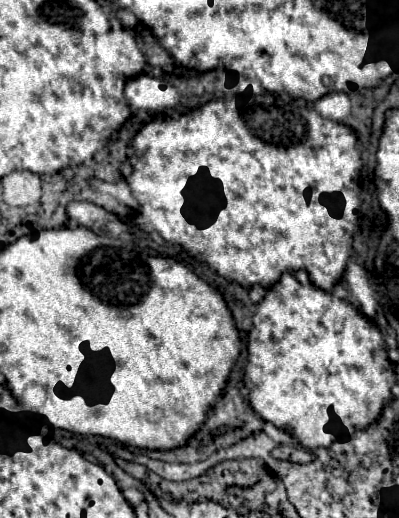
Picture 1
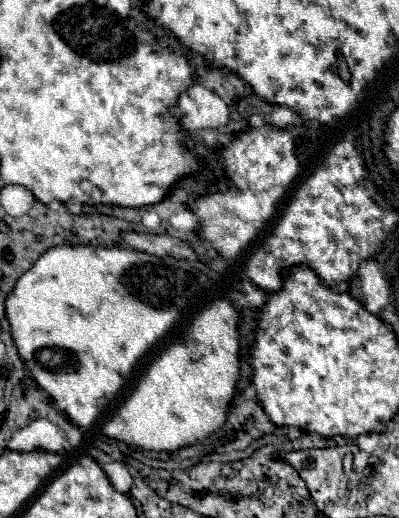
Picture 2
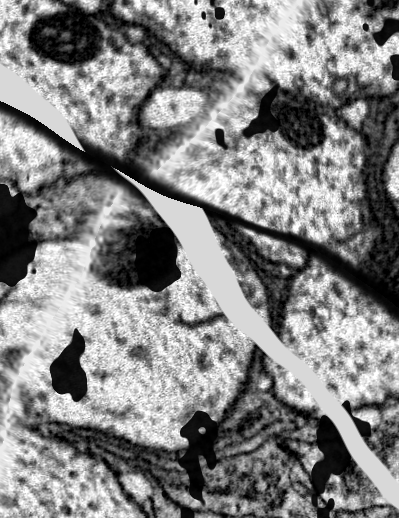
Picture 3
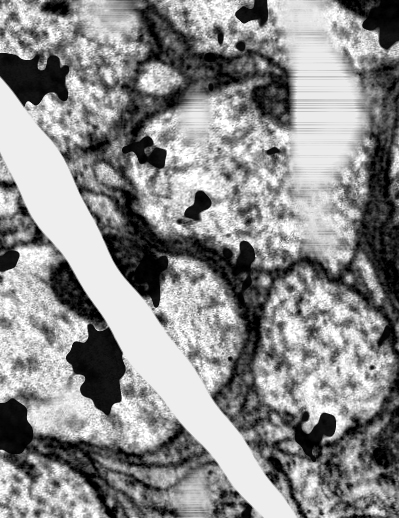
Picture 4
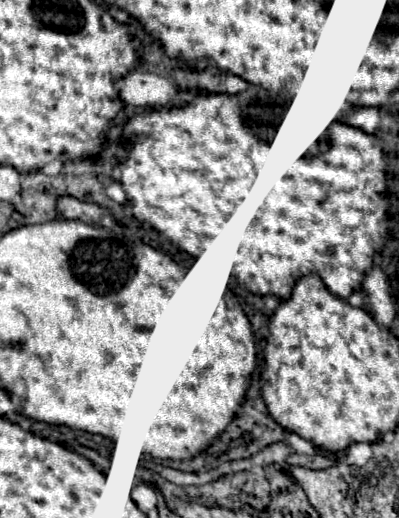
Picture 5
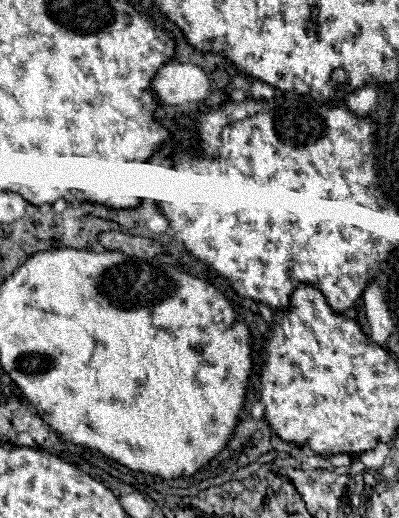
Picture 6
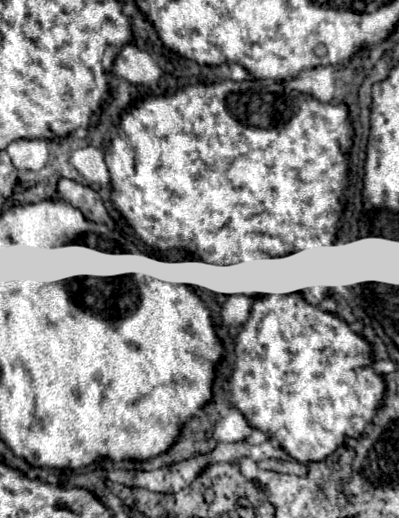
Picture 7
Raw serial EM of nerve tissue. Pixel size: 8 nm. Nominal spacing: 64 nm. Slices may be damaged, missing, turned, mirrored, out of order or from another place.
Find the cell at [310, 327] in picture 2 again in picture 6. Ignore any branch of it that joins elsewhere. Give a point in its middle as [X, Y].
[326, 387]

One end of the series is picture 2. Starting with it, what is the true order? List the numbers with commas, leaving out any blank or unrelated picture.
2, 6, 3, 5, 1, 4, 7

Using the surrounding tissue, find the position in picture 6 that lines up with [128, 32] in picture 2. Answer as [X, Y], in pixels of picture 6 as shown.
[118, 7]

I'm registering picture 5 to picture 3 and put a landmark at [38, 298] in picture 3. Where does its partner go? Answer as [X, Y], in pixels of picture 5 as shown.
[37, 283]

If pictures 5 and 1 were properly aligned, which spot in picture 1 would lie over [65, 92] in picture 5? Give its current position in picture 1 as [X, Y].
[77, 98]

